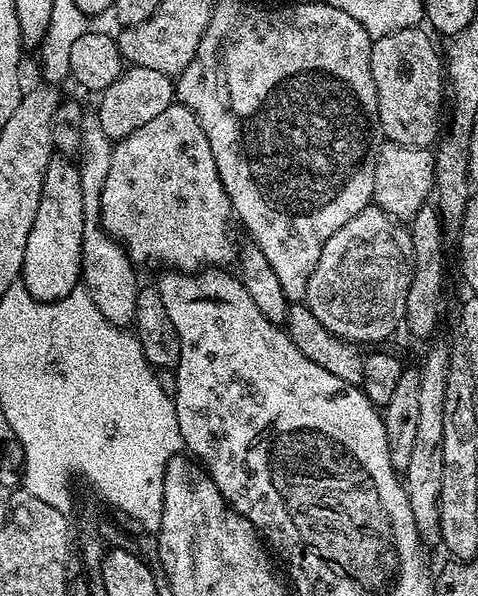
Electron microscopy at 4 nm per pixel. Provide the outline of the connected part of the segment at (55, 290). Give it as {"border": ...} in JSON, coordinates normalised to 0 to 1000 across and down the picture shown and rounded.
{"border":[[[115,258],[98,279],[98,292],[90,299],[90,326],[82,332],[82,359],[73,359],[73,379],[65,379],[65,393],[56,393],[56,413],[48,426],[48,446],[42,468],[75,503],[128,503],[163,482],[169,470],[169,414],[174,413],[174,312],[169,310],[169,284],[153,275],[142,260]]]}

